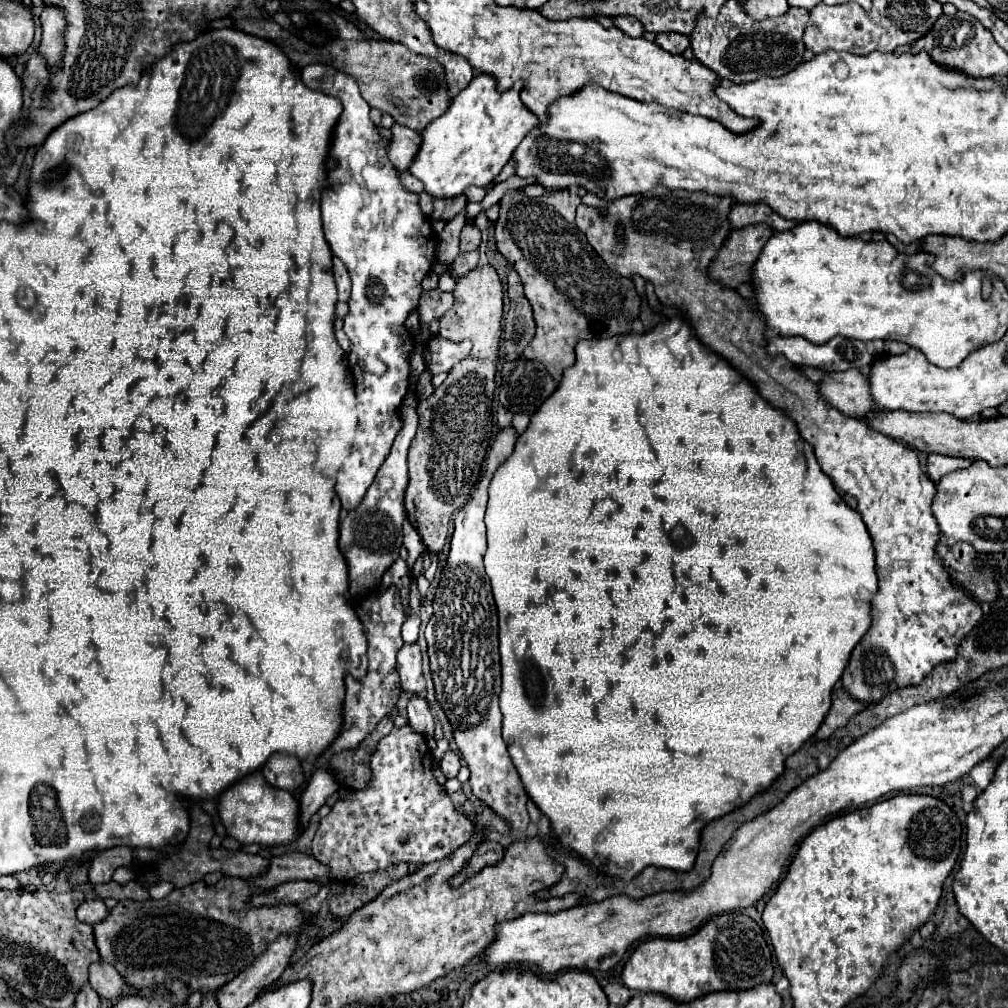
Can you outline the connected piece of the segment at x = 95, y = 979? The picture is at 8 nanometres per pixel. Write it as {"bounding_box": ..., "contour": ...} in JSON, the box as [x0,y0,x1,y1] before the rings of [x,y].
{"bounding_box":[88,961,124,999],"contour":[[[102,961],[92,963],[88,969],[88,979],[100,997],[104,997],[104,999],[120,997],[120,989],[122,989],[124,981],[118,975],[118,971],[114,967],[110,967],[108,963],[102,963]]]}

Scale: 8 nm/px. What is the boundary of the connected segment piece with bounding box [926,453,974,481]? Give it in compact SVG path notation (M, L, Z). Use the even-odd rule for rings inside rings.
M930 453L928 457L928 475L932 481L942 479L942 475L952 473L956 469L964 469L970 467L974 459L966 459L966 457L950 457L950 455L940 455L940 453Z

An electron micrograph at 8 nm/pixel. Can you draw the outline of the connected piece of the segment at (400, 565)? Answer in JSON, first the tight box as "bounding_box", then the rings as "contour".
{"bounding_box":[382,559,410,607],"contour":[[[396,559],[392,563],[392,567],[384,573],[382,577],[382,589],[396,585],[400,589],[400,595],[404,599],[404,607],[408,607],[406,603],[406,595],[408,595],[408,587],[410,587],[410,577],[408,577],[408,569],[406,569],[406,561],[404,559]]]}

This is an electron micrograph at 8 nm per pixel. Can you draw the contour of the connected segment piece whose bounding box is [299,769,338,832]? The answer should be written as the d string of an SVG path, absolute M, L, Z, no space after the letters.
M326 769L314 771L306 791L301 794L299 824L302 832L305 831L310 823L310 817L326 803L326 799L338 791L338 785L334 783L334 779L330 779L330 775L326 775Z

